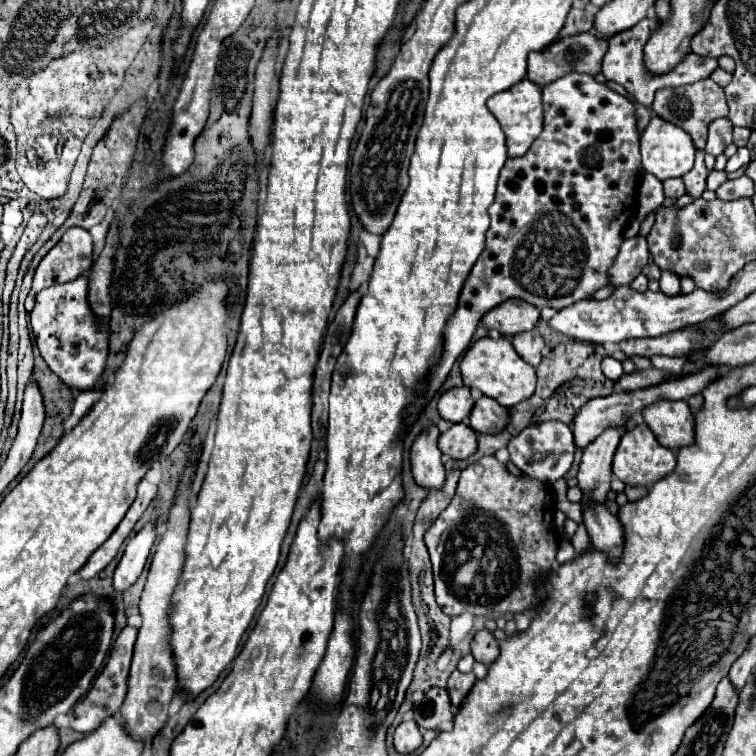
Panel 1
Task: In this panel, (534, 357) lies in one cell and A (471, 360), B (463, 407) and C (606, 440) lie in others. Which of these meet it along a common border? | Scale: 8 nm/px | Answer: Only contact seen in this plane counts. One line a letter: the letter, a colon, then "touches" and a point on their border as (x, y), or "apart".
A: touches (519, 354)
B: apart
C: apart

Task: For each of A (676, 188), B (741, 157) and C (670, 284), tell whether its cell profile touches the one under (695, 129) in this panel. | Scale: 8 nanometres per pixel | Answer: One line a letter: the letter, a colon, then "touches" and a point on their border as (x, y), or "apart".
A: apart
B: apart
C: apart

